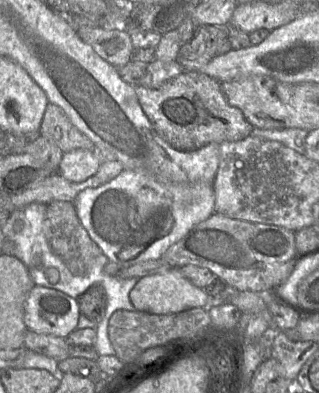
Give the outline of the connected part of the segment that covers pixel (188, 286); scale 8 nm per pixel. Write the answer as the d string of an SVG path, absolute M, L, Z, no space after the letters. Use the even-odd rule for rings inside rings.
M179 268L139 278L129 298L136 310L156 315L192 308L208 310L208 295L184 277Z

